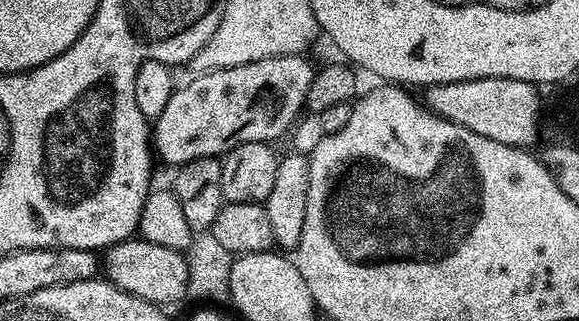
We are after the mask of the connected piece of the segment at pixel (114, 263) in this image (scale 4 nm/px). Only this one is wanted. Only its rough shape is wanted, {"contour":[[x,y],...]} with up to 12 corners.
{"contour":[[135,236],[105,251],[116,288],[163,304],[187,293],[183,251]]}

